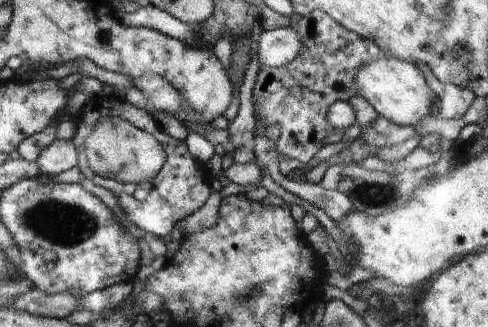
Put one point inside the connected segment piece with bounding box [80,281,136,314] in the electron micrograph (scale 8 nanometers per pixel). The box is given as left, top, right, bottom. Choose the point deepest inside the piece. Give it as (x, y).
(108, 299)

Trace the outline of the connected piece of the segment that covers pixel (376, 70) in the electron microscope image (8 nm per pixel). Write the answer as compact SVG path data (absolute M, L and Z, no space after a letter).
M383 56L376 62L368 62L362 70L358 70L356 79L359 80L356 82L359 94L366 98L378 115L398 126L414 127L426 116L431 116L435 93L430 89L422 70L411 62Z

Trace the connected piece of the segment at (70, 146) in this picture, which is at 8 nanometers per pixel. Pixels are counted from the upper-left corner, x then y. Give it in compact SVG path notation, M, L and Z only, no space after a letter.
M57 139L50 148L42 152L37 161L45 174L58 176L66 170L80 166L80 152L74 140Z

